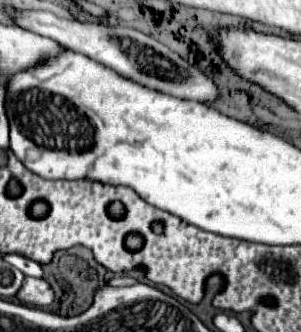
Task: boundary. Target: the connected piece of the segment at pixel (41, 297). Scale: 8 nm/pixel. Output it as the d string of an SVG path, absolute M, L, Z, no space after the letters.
M24 278L24 284L18 290L16 298L22 304L30 304L30 306L50 306L54 300L54 292L50 284L42 278Z

